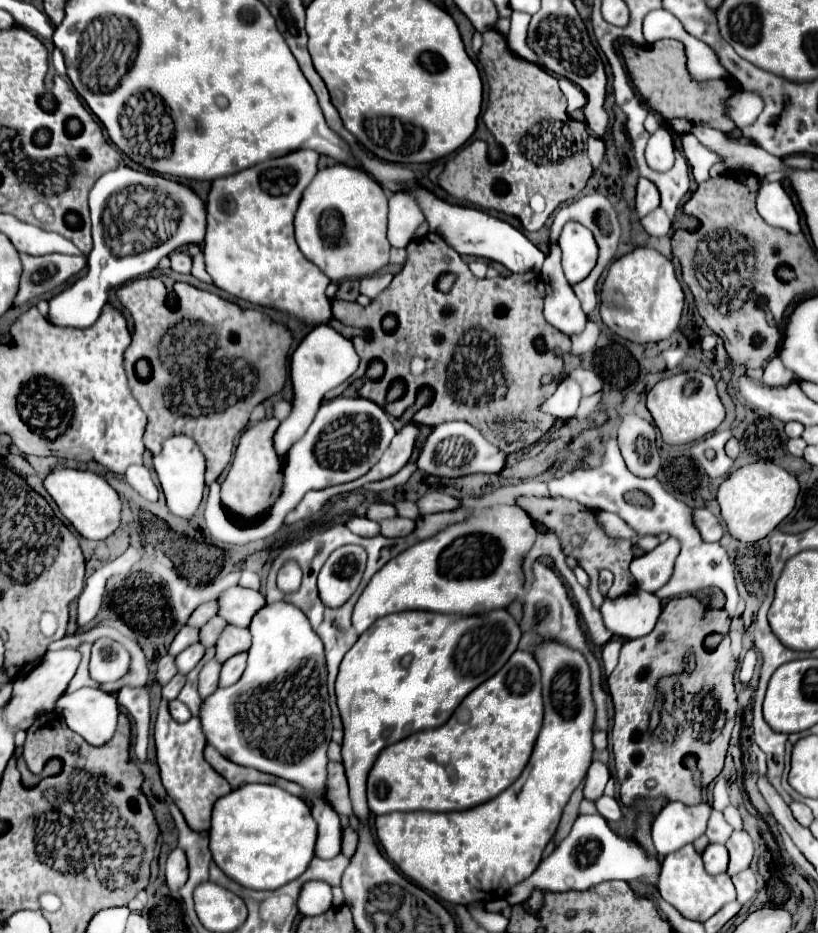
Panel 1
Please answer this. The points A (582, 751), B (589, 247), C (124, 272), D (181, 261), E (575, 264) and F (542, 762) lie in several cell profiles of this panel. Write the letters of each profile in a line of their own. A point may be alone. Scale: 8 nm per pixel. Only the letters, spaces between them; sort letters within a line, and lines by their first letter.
A F
B E
C
D

